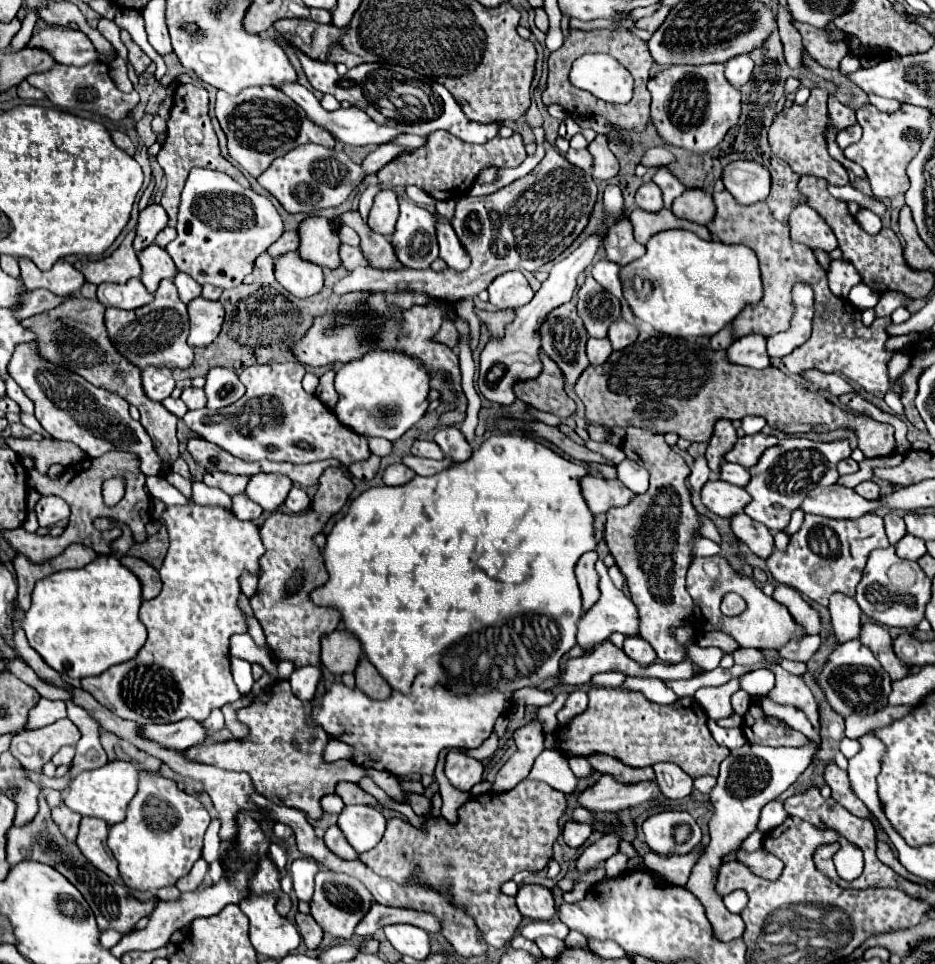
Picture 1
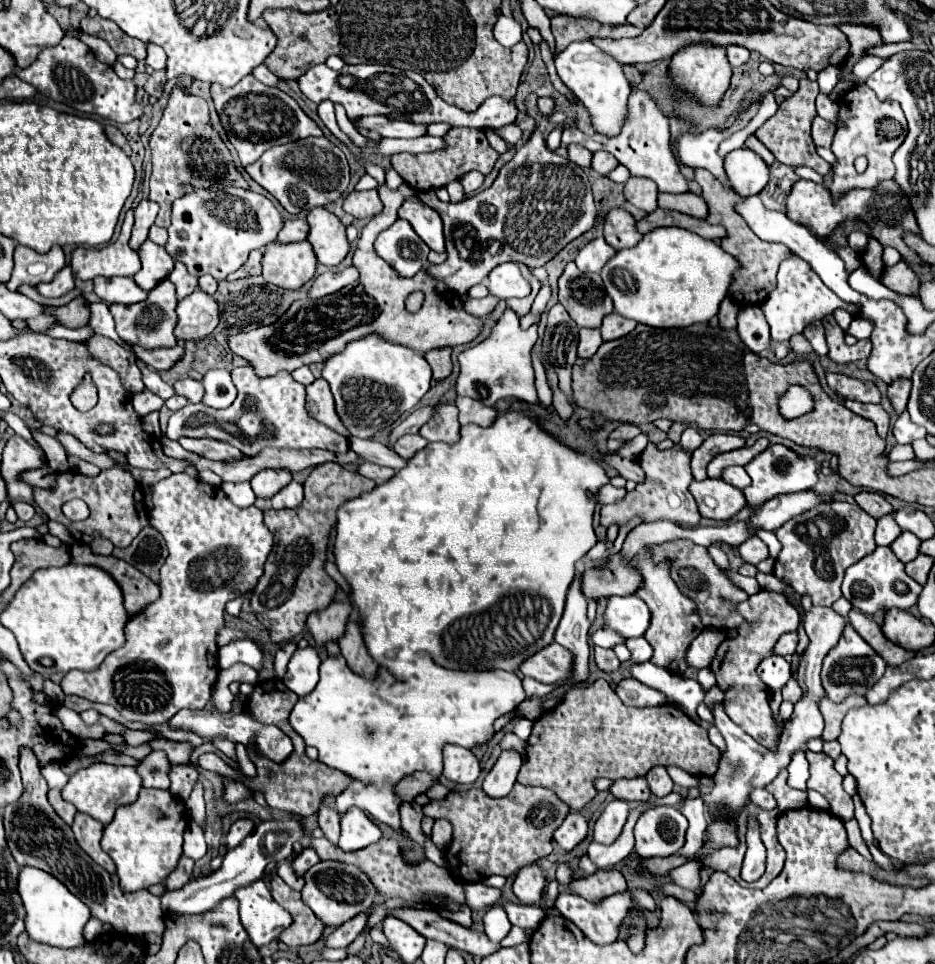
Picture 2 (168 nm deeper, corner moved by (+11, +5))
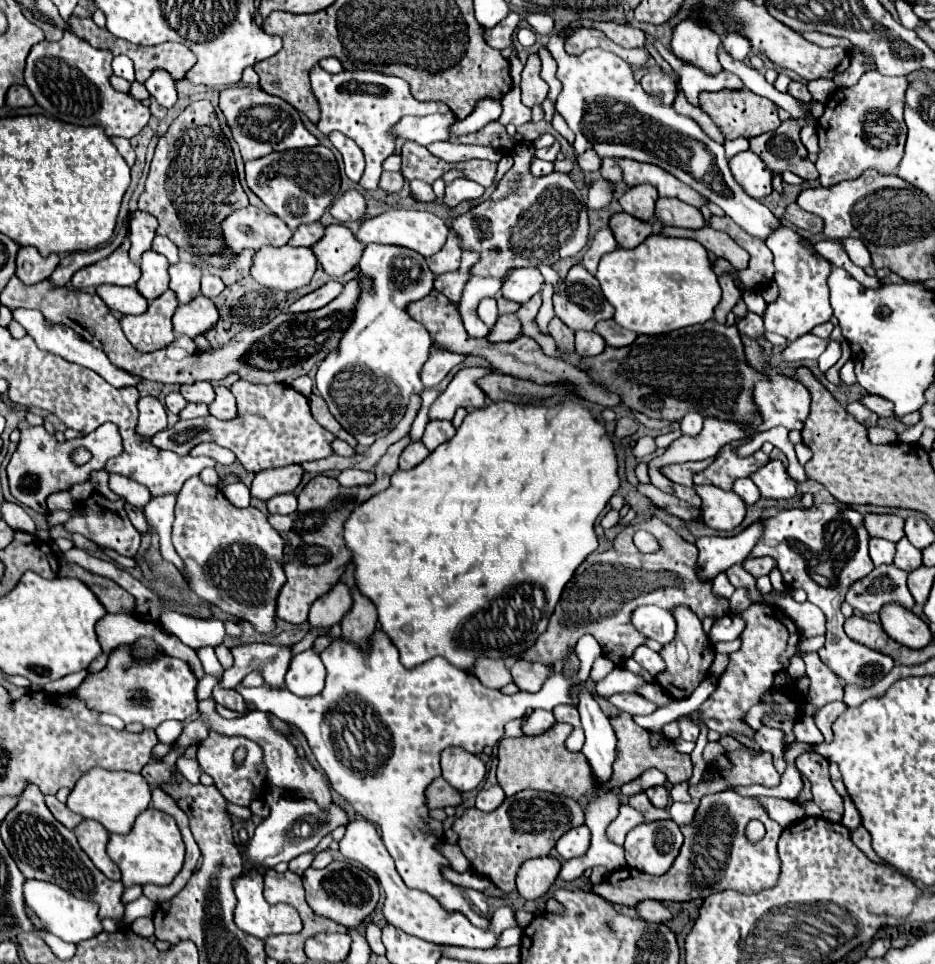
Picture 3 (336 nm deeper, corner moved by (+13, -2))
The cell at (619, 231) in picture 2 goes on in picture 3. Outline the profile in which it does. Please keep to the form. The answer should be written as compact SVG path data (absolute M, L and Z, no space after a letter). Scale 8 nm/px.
M616 213L610 219L610 227L616 235L616 241L620 247L624 249L634 249L636 245L640 245L648 235L652 235L652 225L636 219L628 213Z

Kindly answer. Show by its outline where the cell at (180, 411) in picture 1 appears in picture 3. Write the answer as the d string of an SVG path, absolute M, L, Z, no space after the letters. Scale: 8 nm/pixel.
M190 403L190 405L180 413L180 419L206 417L206 415L208 415L208 405L206 405L206 403Z

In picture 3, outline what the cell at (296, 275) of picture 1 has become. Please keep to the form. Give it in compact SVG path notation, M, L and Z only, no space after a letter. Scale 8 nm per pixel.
M262 247L256 251L250 275L264 287L294 291L310 283L316 255L308 247Z

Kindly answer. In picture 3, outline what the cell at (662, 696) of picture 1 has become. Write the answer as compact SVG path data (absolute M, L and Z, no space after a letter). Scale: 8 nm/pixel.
M618 693L618 695L612 695L610 697L610 703L628 713L628 715L650 715L654 713L658 707L654 703L650 703L648 699L640 697L638 693Z

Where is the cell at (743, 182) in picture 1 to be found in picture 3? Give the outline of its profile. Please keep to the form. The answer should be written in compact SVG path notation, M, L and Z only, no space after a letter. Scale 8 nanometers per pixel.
M752 151L738 153L730 159L730 169L734 179L742 185L742 189L754 197L762 199L772 193L772 177L774 171L766 167L766 163Z

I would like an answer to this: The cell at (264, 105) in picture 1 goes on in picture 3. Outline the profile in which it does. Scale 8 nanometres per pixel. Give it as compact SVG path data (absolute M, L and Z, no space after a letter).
M228 87L220 93L220 109L226 115L226 121L234 133L236 143L240 145L240 153L244 161L252 161L264 157L274 151L286 149L304 149L318 145L318 139L302 125L298 111L282 101L280 97L272 97L262 89L254 87Z

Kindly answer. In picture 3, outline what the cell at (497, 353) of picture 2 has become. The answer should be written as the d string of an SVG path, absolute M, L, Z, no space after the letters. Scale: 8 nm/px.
M466 367L466 369L462 369L450 381L446 391L440 393L440 397L430 405L430 411L428 411L430 421L452 419L458 407L464 407L464 409L470 409L470 407L480 409L480 407L484 407L486 395L476 385L476 381L480 377L484 377L486 373L490 373L490 371L482 369L482 367Z

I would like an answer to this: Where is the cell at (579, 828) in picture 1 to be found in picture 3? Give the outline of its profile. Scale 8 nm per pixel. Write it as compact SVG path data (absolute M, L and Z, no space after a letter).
M580 825L568 833L564 833L560 837L560 841L556 843L558 853L564 859L574 859L574 857L582 857L590 847L590 831L586 825Z

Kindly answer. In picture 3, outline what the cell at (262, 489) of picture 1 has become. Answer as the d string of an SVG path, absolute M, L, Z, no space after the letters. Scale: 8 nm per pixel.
M298 465L264 469L254 477L250 491L252 491L252 497L268 501L280 493L294 493L302 477L304 477L304 469Z

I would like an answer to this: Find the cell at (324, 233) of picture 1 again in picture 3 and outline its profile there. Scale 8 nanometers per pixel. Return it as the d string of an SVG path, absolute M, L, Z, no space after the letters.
M336 223L326 227L324 237L312 247L312 251L318 255L318 263L328 275L342 277L360 261L364 243L360 243L346 225Z

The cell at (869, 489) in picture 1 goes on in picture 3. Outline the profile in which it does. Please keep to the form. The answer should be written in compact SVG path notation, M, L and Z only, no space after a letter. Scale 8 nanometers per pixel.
M866 515L866 531L870 537L880 537L898 543L904 537L904 519L898 515Z

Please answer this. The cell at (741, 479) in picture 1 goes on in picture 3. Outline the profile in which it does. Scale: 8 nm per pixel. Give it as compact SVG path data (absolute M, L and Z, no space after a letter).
M738 479L734 483L734 491L746 501L746 505L754 505L760 499L760 489L754 485L752 479Z

